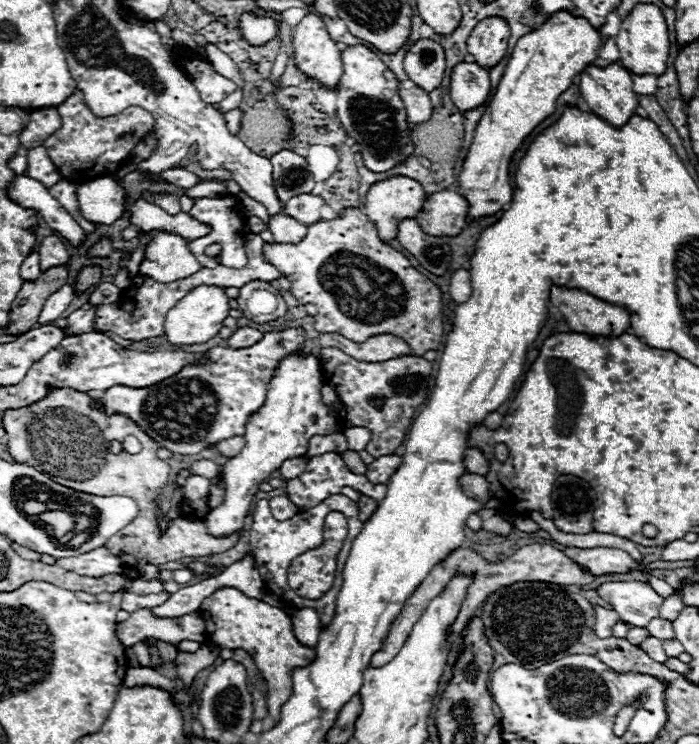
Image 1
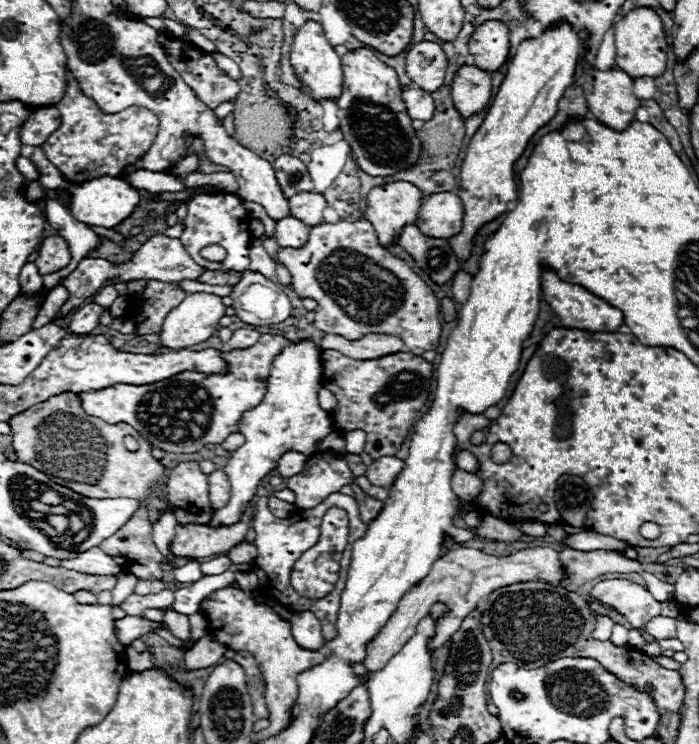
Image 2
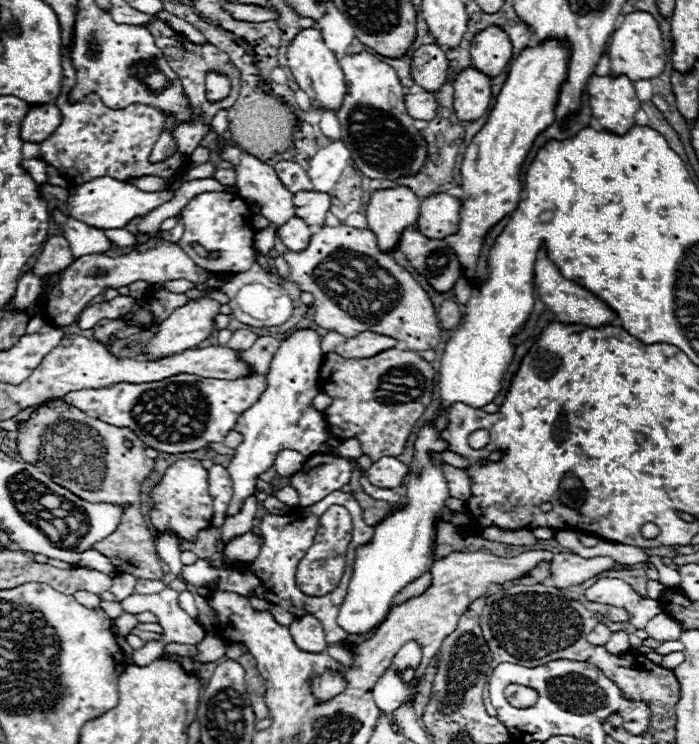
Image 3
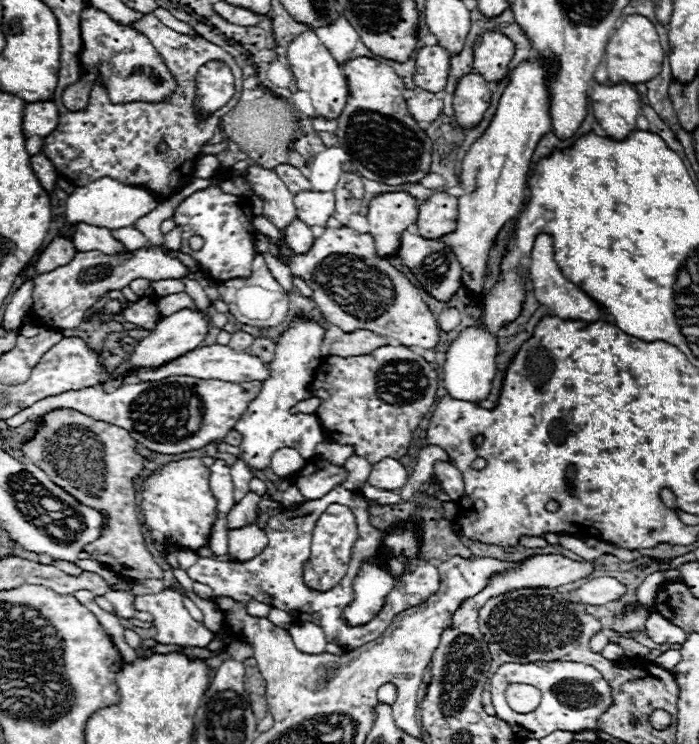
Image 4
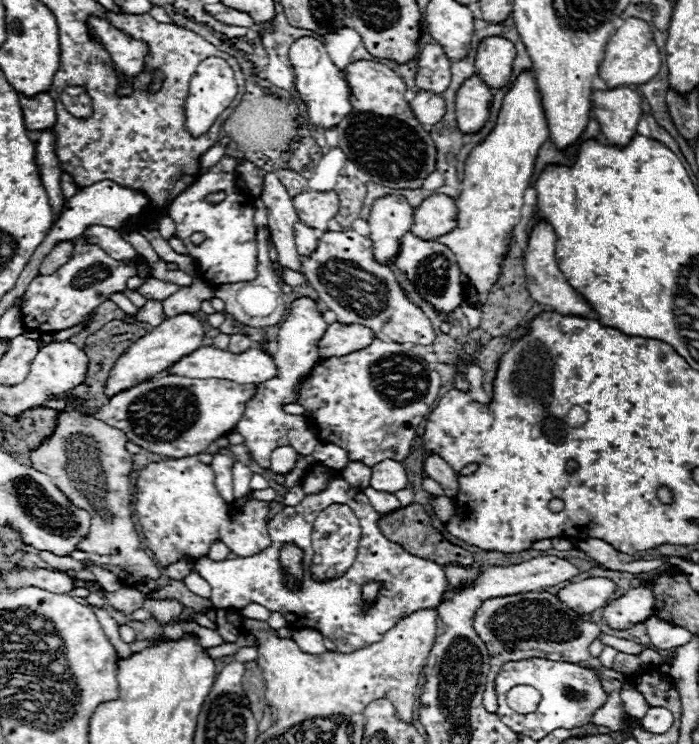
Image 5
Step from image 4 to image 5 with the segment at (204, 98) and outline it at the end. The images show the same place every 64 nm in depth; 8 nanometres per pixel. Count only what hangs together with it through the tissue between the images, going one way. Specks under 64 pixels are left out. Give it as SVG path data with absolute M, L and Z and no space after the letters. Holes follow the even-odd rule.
M206 58L198 64L196 74L192 76L192 84L190 84L190 96L186 100L186 128L194 134L200 136L204 134L212 122L216 120L216 116L220 112L224 112L230 102L236 96L236 80L234 80L234 72L232 68L226 64L226 60L222 58Z

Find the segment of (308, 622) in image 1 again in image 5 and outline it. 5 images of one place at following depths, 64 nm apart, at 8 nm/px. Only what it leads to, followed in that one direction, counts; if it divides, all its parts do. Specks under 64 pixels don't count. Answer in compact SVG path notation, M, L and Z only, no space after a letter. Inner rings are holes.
M294 628L292 630L292 640L302 648L302 652L310 654L324 654L324 636L316 628Z

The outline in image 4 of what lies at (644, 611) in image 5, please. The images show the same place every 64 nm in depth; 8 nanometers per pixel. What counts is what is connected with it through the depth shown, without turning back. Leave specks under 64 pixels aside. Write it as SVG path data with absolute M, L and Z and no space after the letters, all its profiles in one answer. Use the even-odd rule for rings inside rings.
M662 572L650 574L650 576L640 584L640 588L638 588L638 600L640 600L644 606L652 604L652 602L654 602L654 596L656 596L656 590L658 590L658 586L660 586L662 582L664 582Z

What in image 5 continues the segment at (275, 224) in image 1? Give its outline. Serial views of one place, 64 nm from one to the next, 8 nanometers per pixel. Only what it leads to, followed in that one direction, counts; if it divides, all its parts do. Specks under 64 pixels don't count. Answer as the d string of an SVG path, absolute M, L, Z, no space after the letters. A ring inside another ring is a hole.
M296 222L294 224L294 242L296 242L300 256L310 256L316 250L318 236L316 236L314 228L306 226L304 222Z

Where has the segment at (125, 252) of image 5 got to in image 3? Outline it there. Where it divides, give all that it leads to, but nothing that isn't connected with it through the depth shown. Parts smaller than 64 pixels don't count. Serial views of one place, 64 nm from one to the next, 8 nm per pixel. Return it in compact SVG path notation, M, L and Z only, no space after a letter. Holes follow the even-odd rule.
M58 208L52 212L52 218L62 228L62 236L66 236L66 240L70 242L74 260L78 256L86 256L86 254L94 254L94 252L106 252L112 246L102 230L88 226L84 222L78 222L78 220L62 214Z

